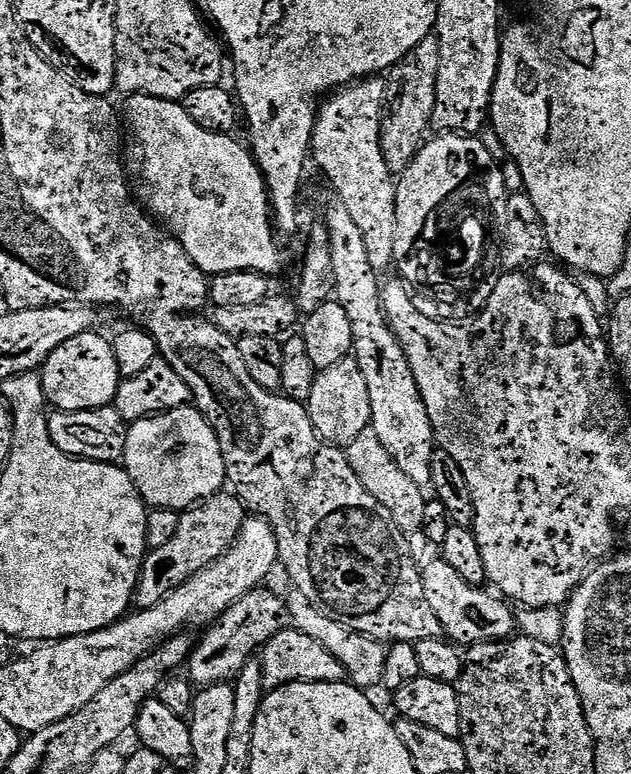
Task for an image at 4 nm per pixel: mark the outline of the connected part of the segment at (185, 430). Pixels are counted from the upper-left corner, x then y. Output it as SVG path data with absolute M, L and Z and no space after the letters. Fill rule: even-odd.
M187 406L171 408L169 412L161 412L159 416L147 416L144 420L135 421L127 429L127 433L122 467L134 482L145 505L153 509L156 507L187 510L202 500L209 500L223 489L220 487L225 487L224 459L218 446L216 430L211 423L208 425L204 421L202 413Z

